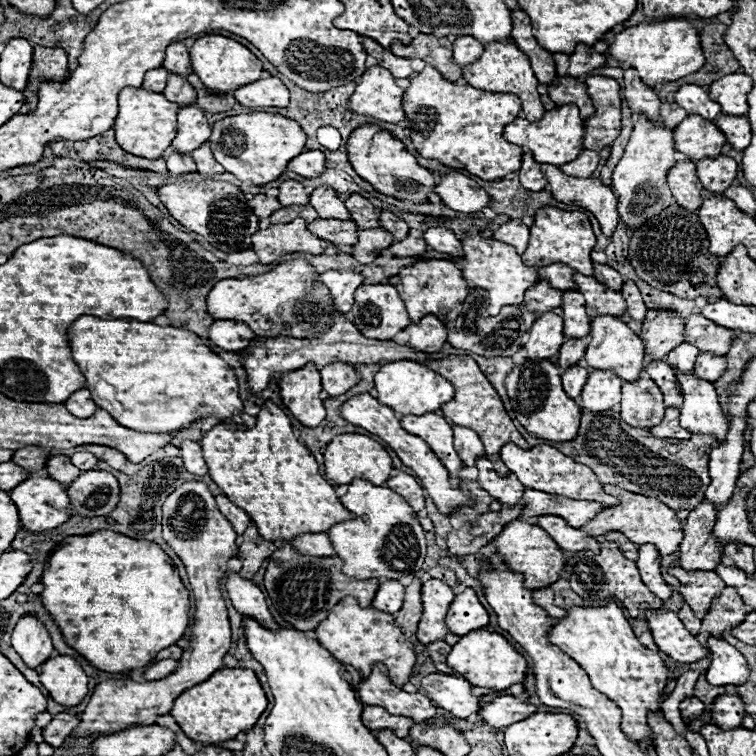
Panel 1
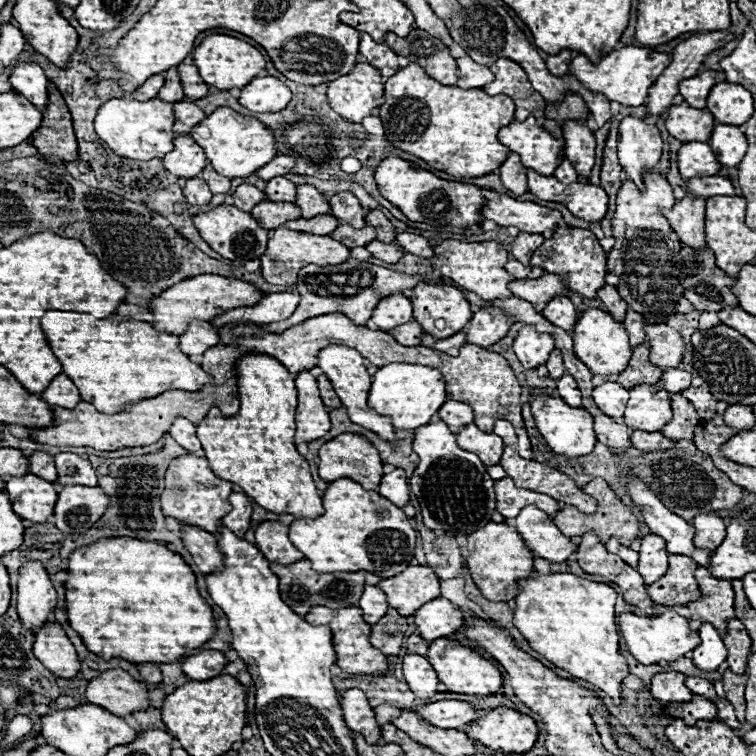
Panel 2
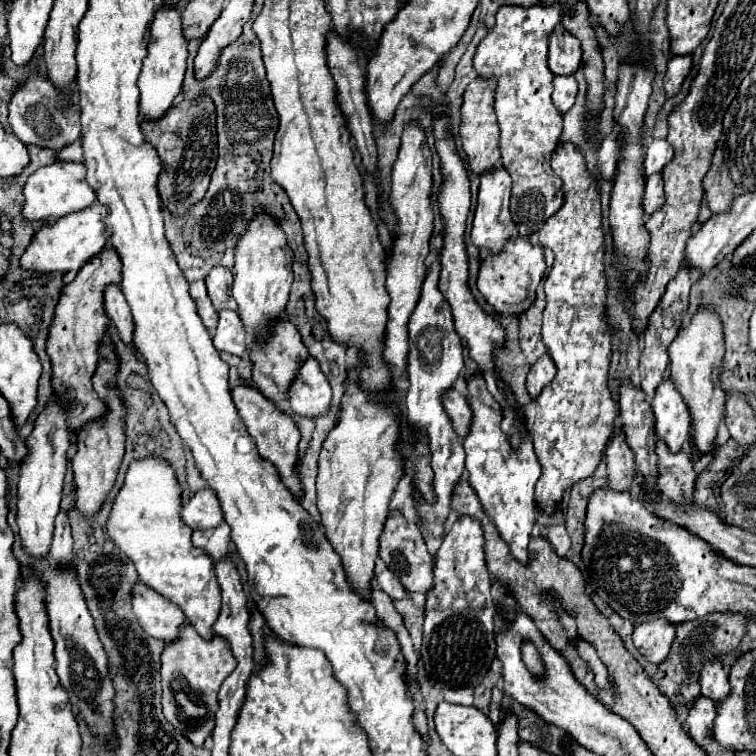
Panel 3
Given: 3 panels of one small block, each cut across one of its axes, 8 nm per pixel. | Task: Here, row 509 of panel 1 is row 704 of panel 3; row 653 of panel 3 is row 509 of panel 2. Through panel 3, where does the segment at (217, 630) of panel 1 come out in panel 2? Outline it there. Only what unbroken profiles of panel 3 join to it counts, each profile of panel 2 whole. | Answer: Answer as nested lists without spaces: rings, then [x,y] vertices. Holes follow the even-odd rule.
[[[184,454],[180,458],[174,458],[166,472],[166,490],[162,492],[162,512],[166,516],[172,516],[184,524],[194,524],[202,530],[208,530],[210,534],[218,536],[222,518],[232,510],[228,496],[232,494],[232,482],[218,478],[206,458]]]

